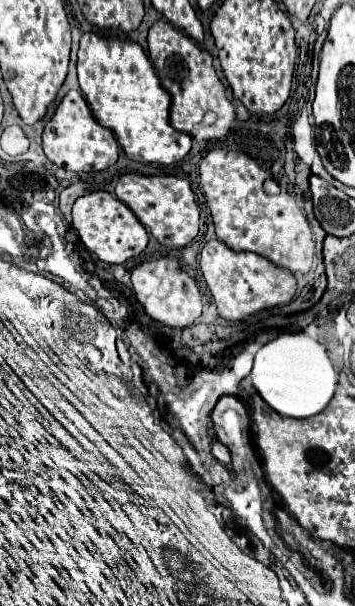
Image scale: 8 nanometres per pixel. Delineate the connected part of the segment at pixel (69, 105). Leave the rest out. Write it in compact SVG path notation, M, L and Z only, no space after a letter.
M70 90L64 96L60 106L56 108L56 114L46 124L42 138L44 138L44 154L48 156L48 160L70 172L102 172L112 164L116 164L120 152L120 146L112 130L106 130L96 122L88 102L76 90Z

